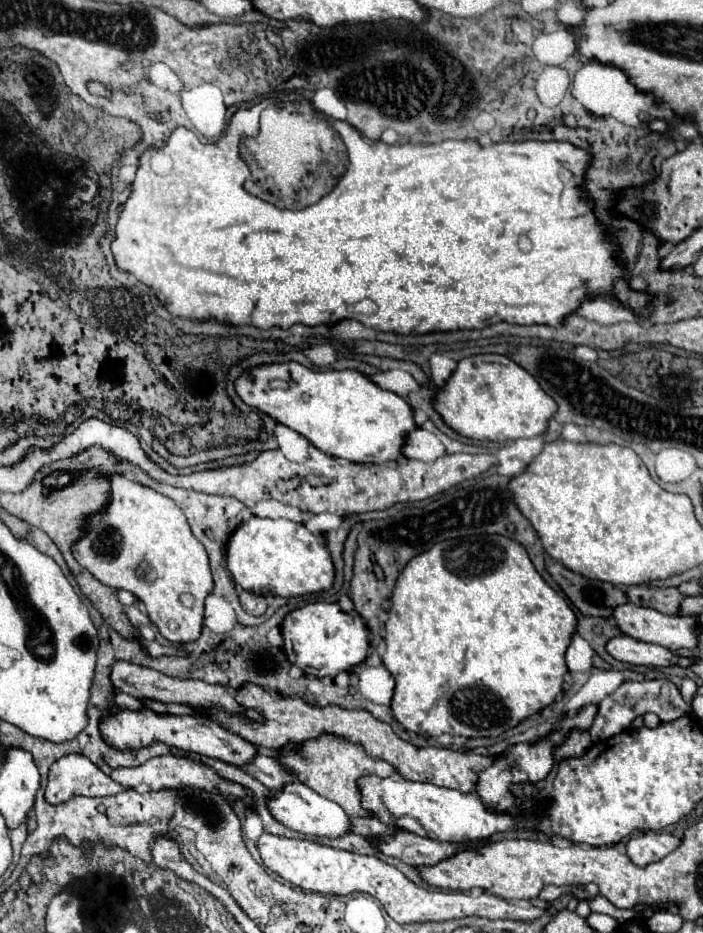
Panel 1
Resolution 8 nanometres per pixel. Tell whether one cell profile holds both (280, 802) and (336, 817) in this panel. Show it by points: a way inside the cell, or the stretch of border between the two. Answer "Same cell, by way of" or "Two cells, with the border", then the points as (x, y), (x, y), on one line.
Same cell, by way of (314, 811), (323, 807)

